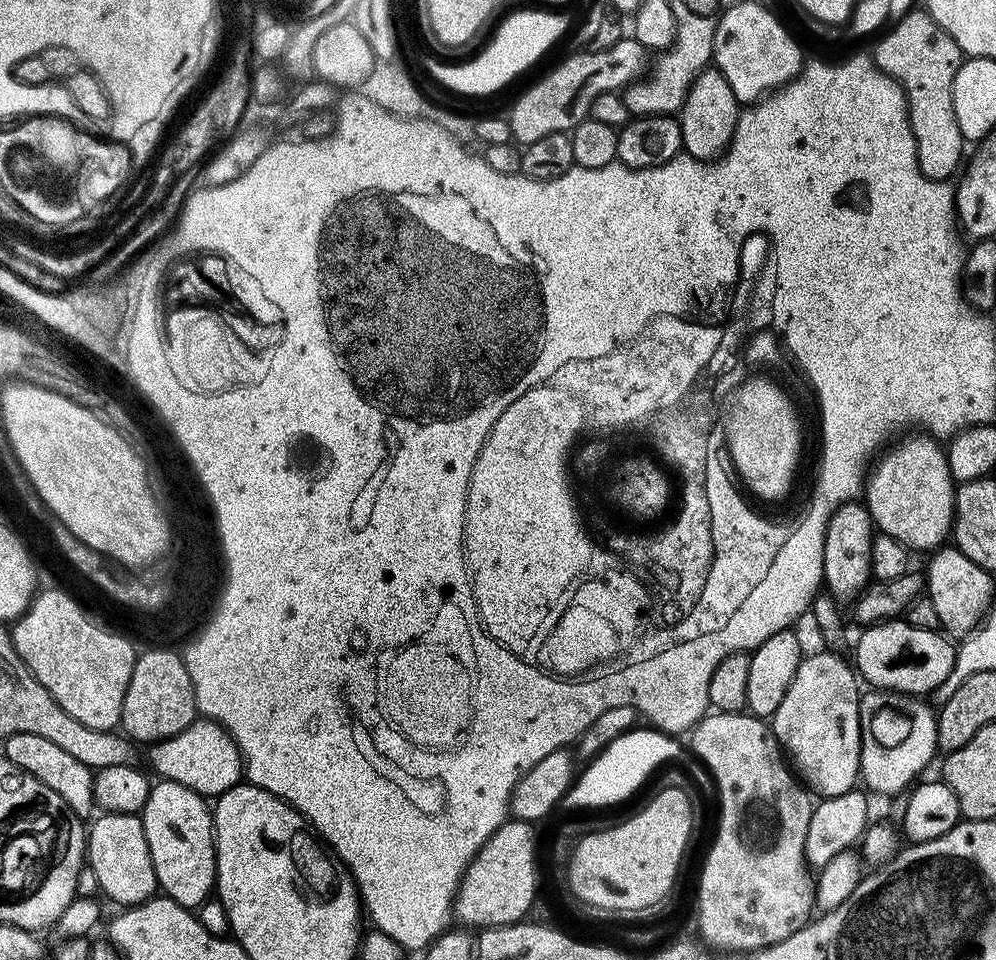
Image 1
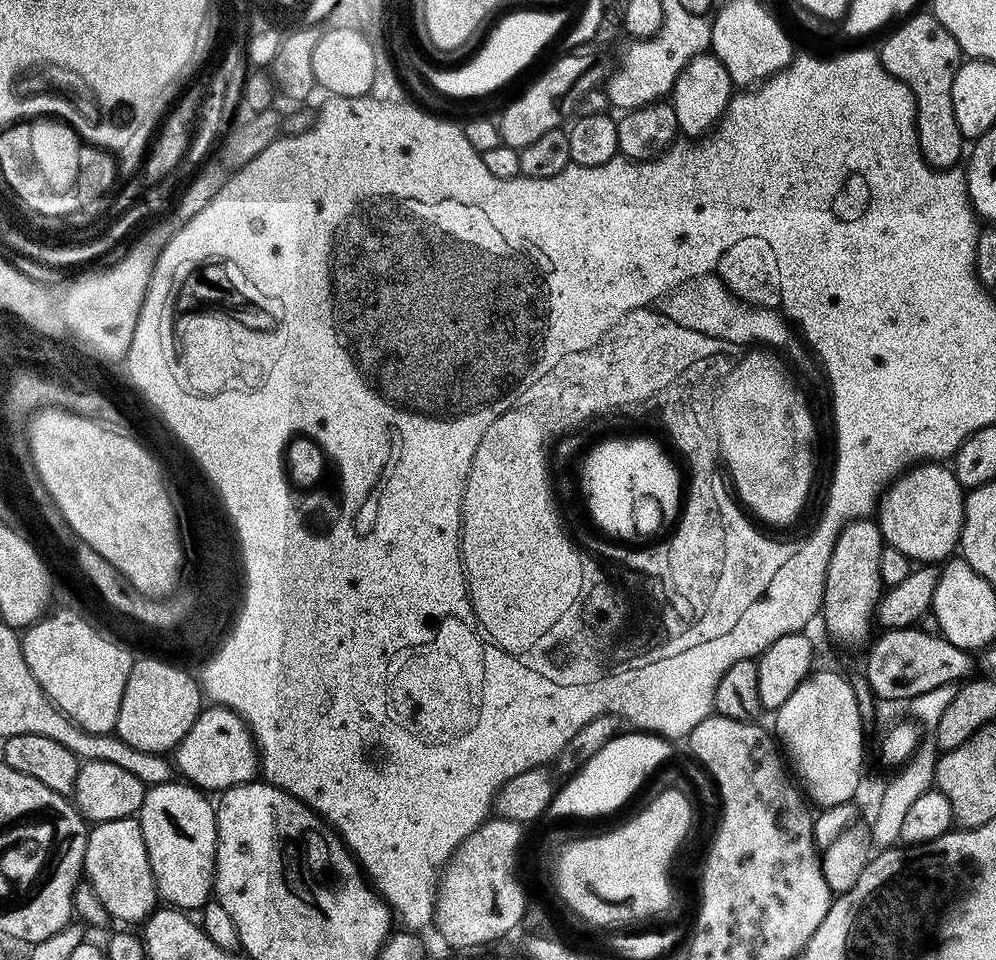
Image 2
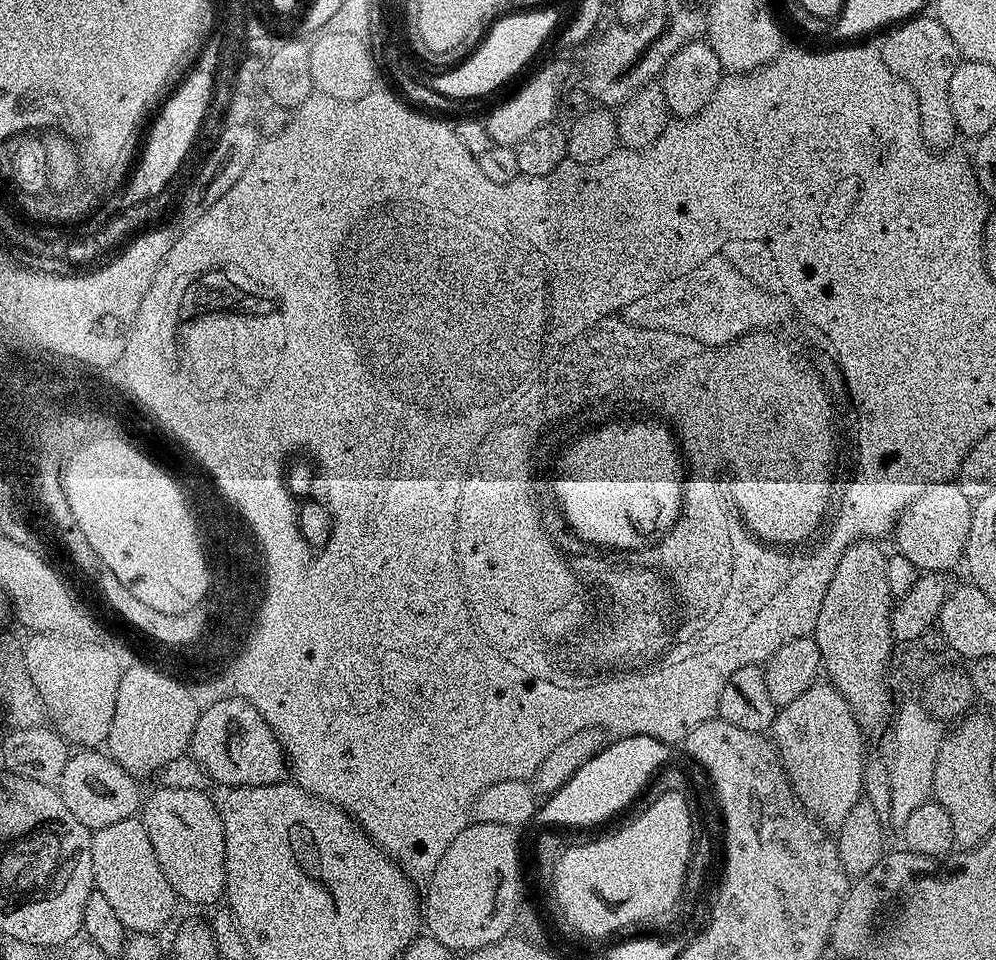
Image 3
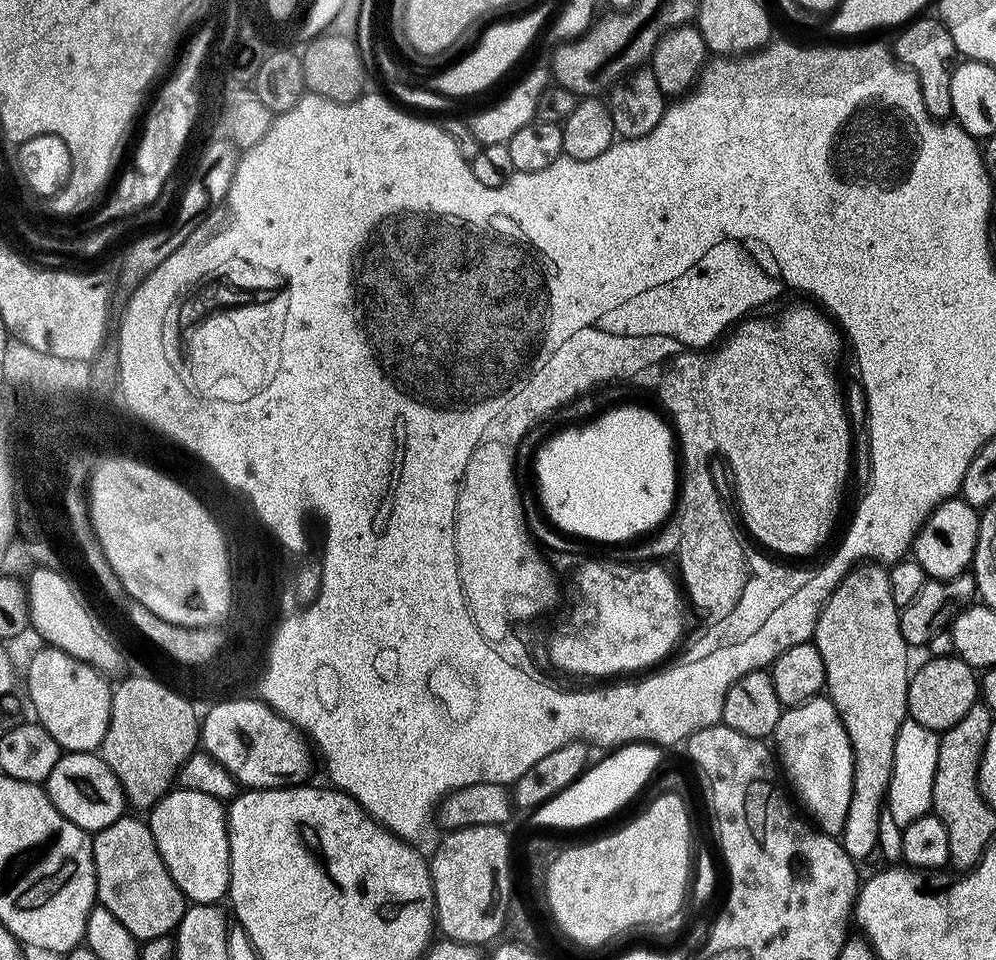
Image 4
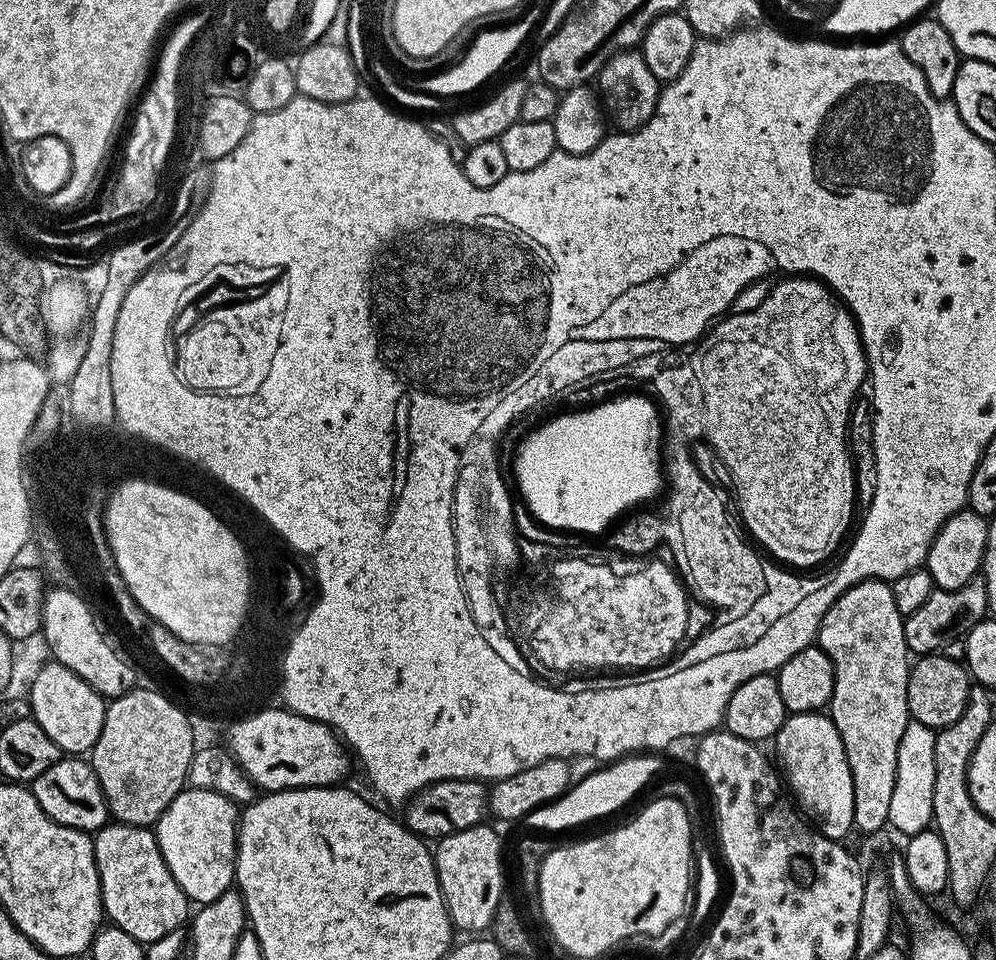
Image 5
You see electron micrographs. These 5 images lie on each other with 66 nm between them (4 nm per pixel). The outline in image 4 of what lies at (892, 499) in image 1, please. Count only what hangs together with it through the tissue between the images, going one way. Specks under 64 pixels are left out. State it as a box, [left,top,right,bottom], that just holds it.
[911,498,980,580]

